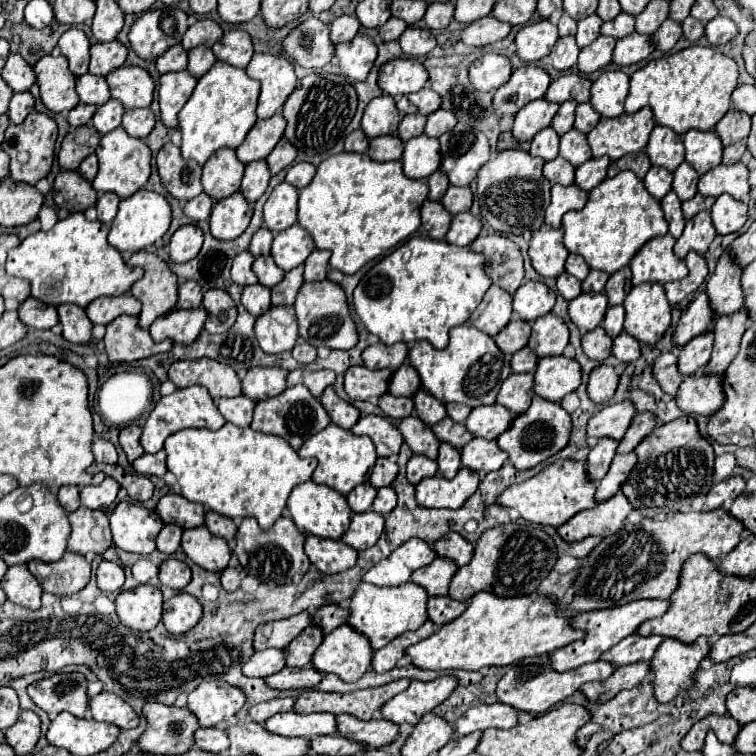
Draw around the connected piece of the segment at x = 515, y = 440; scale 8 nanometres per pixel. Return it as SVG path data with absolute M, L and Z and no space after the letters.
M535 395L531 407L513 419L509 429L497 439L497 443L509 455L509 461L517 469L531 469L549 459L551 455L559 453L569 443L569 435L571 435L571 415L559 403L551 403Z

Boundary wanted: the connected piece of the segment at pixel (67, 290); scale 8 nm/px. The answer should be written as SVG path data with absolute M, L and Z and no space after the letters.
M71 213L49 231L37 231L9 251L7 273L31 281L31 297L47 303L75 303L87 307L97 297L123 295L143 277L143 269L127 267L121 253L107 243L109 227L101 221L87 221L83 213Z

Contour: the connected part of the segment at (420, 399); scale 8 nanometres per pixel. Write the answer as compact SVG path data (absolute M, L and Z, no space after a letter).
M419 389L415 395L413 395L413 401L415 401L415 413L417 417L425 423L425 425L435 425L437 421L445 419L447 411L445 411L445 403L439 401L437 397L431 397L431 393L427 393L425 389Z

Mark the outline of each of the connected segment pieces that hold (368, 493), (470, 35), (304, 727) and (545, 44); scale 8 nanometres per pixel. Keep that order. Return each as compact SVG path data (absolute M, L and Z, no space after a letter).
M361 483L357 485L349 495L347 495L347 501L349 501L349 507L353 513L365 513L371 509L373 505L373 499L377 495L377 489L371 485L371 483Z
M487 15L487 17L477 19L471 25L467 25L461 33L461 39L465 45L483 47L483 45L505 39L509 35L509 31L511 31L511 23L503 23L503 21L497 21L493 15Z
M295 711L277 713L263 725L269 733L281 737L315 737L315 735L333 735L337 733L335 717L331 713L311 713L299 715Z
M543 19L537 23L529 23L515 37L517 55L525 63L539 61L551 53L557 39L559 39L559 31L557 31L557 25L553 25L551 21Z

